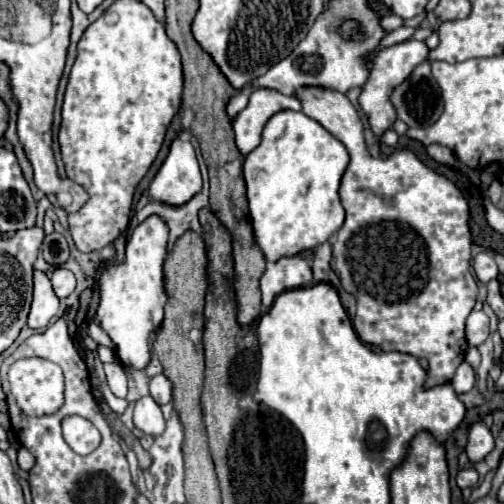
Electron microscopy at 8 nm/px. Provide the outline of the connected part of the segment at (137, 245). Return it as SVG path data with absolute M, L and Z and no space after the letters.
M156 214L148 216L140 222L126 244L126 260L120 266L110 266L102 270L98 278L100 286L100 306L98 320L106 334L116 344L116 356L124 364L124 368L142 370L150 360L148 342L162 322L162 308L166 302L164 294L164 274L162 264L168 250L168 226L164 226L162 218Z

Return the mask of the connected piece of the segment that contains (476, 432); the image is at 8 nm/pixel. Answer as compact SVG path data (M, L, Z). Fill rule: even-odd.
M482 420L472 422L468 426L468 442L466 442L466 454L470 462L482 460L492 448L494 448L494 438L490 434L490 428Z

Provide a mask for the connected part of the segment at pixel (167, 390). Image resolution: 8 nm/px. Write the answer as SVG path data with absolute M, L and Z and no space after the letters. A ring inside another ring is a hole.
M164 372L150 378L150 396L162 406L172 400L172 382L168 382L168 376Z

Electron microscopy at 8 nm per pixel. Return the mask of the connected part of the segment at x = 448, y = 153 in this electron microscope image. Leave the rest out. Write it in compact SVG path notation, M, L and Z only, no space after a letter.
M431 144L426 150L428 155L439 164L453 166L456 161L454 152L446 146Z

